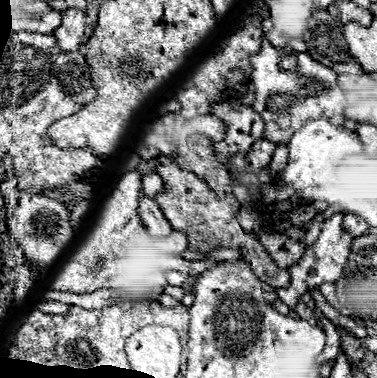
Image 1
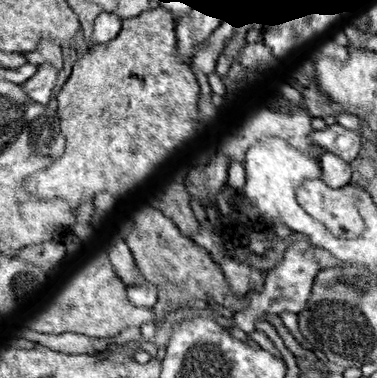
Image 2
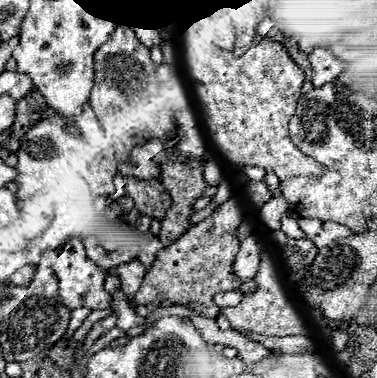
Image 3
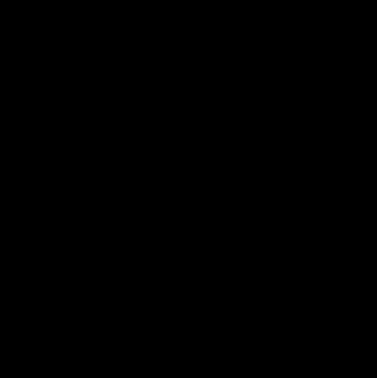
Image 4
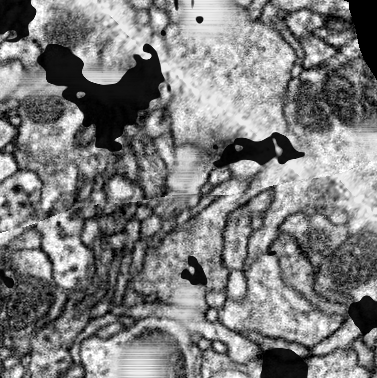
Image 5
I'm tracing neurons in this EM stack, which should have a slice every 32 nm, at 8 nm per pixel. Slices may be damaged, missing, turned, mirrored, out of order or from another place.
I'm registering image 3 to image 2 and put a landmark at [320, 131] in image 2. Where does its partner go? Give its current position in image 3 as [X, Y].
[11, 167]

